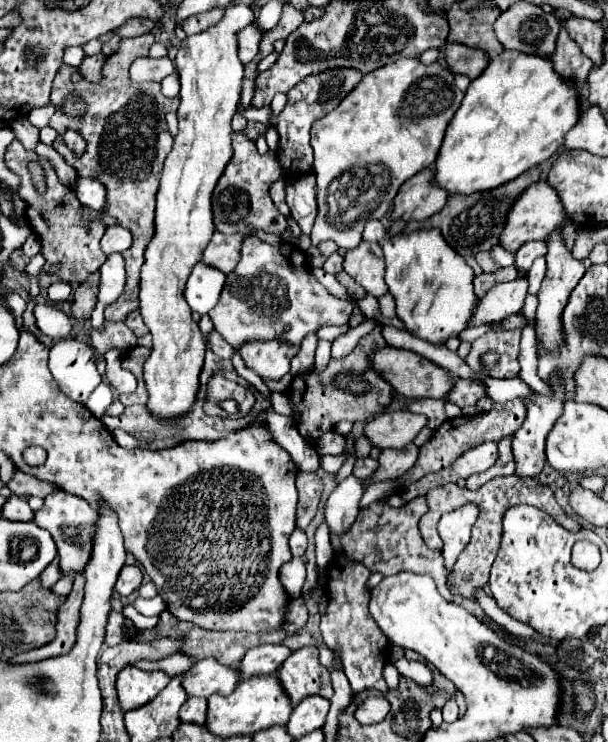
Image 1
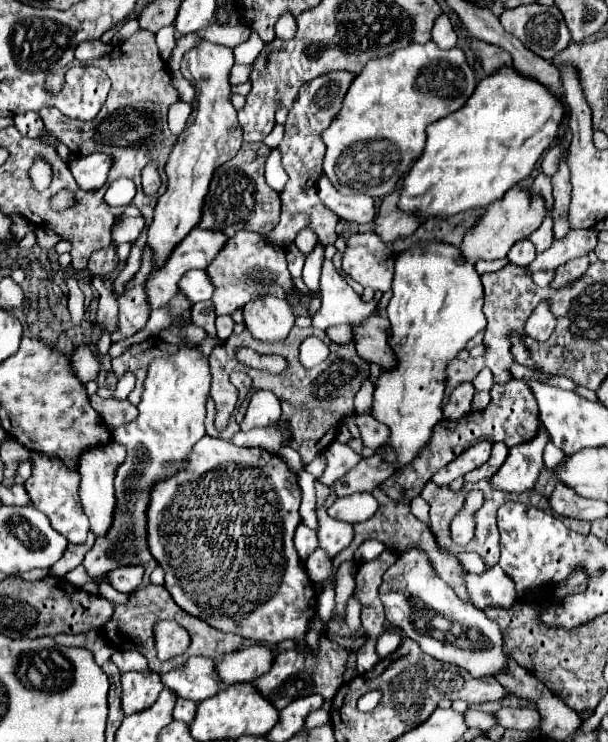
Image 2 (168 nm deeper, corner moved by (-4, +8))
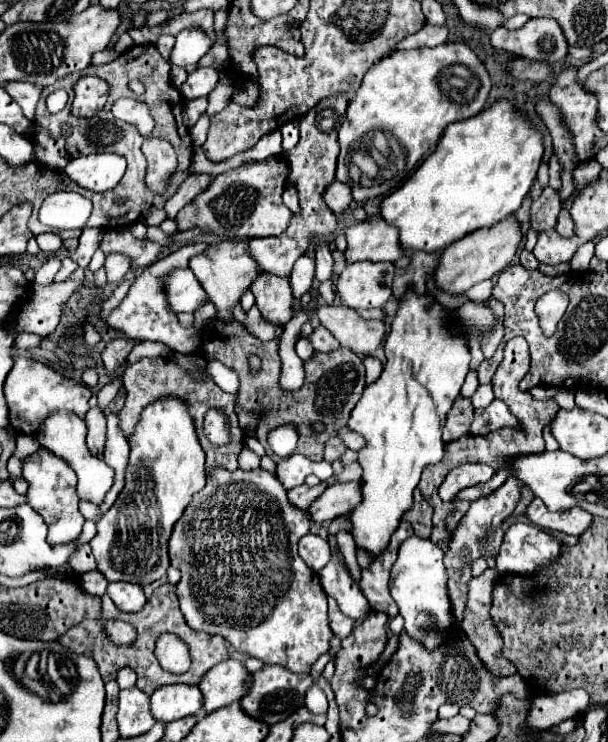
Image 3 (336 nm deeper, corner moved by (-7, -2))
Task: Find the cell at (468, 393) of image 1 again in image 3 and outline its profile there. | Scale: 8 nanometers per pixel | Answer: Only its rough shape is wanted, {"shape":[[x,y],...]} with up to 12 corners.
{"shape":[[458,397],[446,417],[444,443],[466,435],[474,407]]}

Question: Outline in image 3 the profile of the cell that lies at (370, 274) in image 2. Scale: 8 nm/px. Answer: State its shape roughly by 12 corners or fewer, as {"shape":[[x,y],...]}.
{"shape":[[352,263],[336,295],[354,309],[392,297],[392,263]]}

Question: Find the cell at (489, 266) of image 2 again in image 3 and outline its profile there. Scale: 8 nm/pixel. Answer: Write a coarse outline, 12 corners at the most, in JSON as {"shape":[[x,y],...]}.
{"shape":[[484,280],[465,292],[474,301],[488,301],[493,283]]}

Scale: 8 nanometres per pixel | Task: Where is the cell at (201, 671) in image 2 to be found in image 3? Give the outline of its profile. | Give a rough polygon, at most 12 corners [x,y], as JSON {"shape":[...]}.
{"shape":[[166,685],[152,693],[156,721],[196,715],[202,693],[196,685]]}

